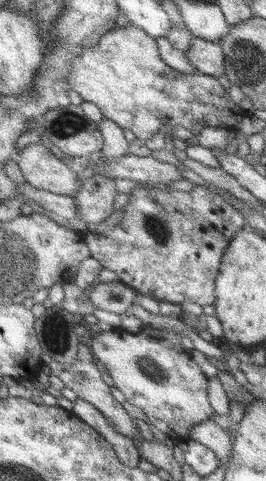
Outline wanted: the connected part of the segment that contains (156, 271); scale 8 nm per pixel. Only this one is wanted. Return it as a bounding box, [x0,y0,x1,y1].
[86,185,245,306]

